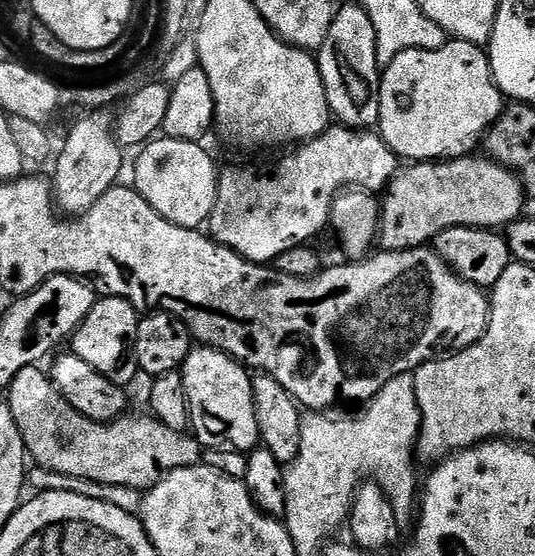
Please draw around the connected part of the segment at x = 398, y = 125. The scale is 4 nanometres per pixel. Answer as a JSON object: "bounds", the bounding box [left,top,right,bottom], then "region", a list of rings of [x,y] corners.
{"bounds":[377,40,506,164],"region":[[[449,40],[438,50],[399,52],[399,56],[384,67],[379,88],[377,126],[382,140],[397,153],[398,159],[413,164],[444,162],[472,155],[476,151],[473,149],[482,145],[485,135],[497,123],[497,117],[506,105],[506,97],[493,79],[488,53],[476,42]]]}

